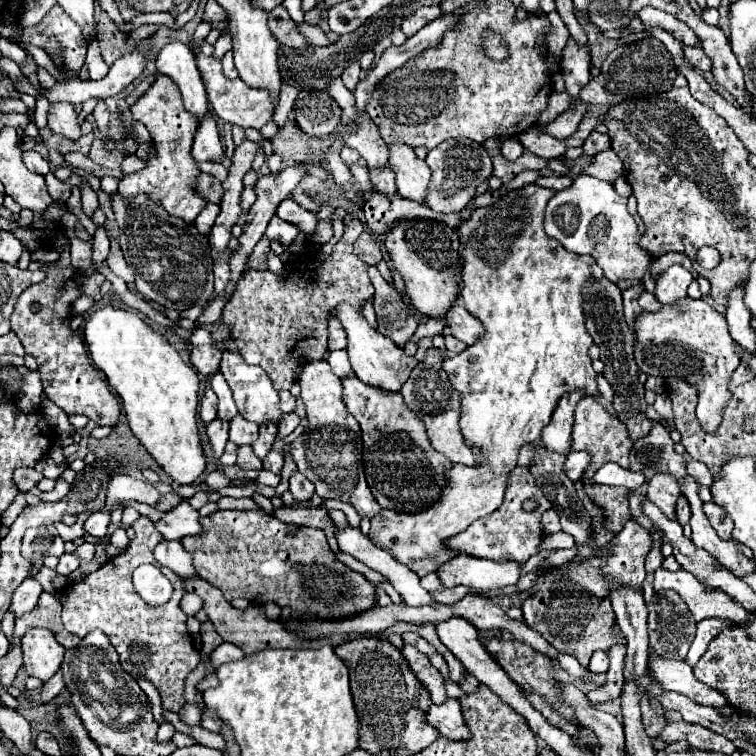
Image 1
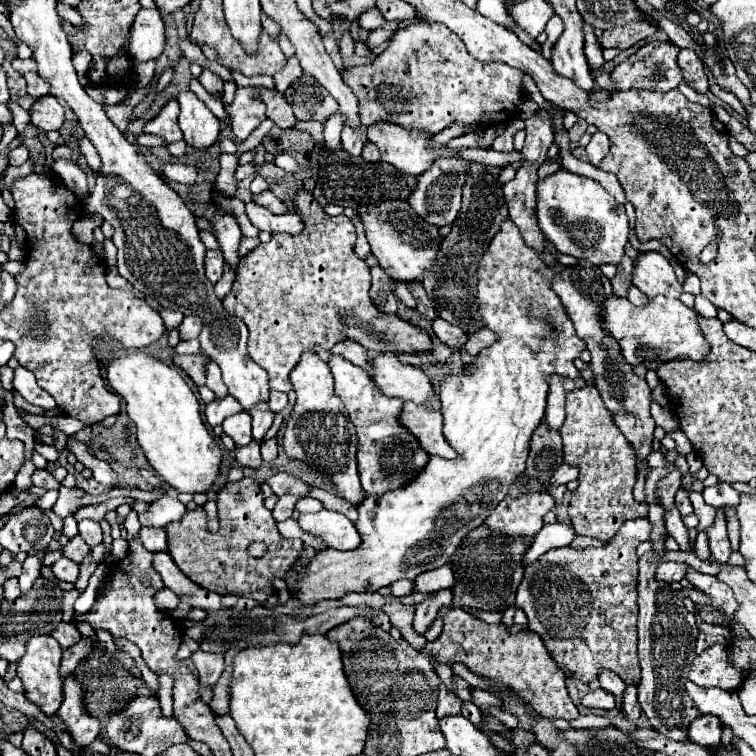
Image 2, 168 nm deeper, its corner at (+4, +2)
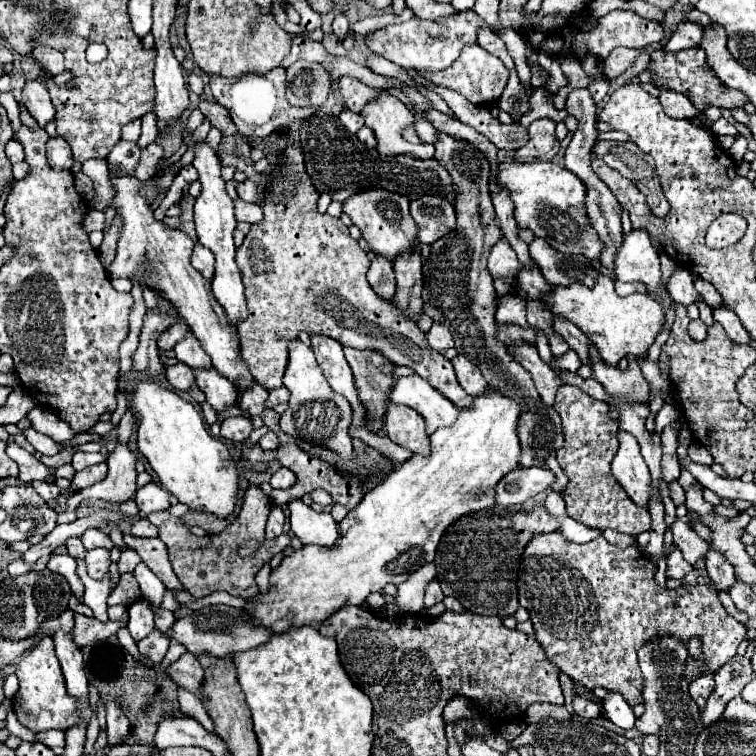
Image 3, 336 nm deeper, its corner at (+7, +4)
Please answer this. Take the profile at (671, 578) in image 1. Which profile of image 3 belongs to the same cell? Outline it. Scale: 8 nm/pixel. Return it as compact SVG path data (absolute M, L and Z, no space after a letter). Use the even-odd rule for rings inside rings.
M674 549L674 553L668 555L668 569L666 569L666 577L668 579L682 579L692 569L694 567L690 563L686 563L686 559L682 557L682 553L678 549Z

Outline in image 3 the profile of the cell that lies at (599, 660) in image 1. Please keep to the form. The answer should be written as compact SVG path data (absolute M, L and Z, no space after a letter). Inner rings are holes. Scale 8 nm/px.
M610 693L604 699L604 717L620 729L632 729L636 721L632 707L622 699L620 693Z

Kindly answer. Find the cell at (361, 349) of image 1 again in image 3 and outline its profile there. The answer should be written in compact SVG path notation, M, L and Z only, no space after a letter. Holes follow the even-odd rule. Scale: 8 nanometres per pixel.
M418 375L396 379L392 387L392 401L418 411L426 421L428 435L432 435L438 427L448 427L458 417L456 405Z

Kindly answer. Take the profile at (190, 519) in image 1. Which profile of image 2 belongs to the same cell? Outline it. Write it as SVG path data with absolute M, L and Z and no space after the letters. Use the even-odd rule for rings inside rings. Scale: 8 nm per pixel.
M165 495L163 499L153 501L145 513L139 513L139 521L147 527L167 527L169 523L181 521L185 513L187 507L177 497Z

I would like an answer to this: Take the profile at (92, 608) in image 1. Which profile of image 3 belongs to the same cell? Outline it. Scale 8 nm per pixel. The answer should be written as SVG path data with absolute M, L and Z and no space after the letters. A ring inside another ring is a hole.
M156 629L156 631L152 631L148 637L144 637L142 641L138 641L138 651L140 651L144 657L148 657L154 665L158 665L158 663L164 659L168 645L170 645L170 641L162 635L162 631Z

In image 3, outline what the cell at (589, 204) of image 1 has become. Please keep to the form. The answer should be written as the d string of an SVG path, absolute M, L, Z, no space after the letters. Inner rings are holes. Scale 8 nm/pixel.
M504 161L498 165L496 183L500 189L506 189L510 193L518 227L530 229L536 237L544 239L550 247L562 253L580 253L588 259L596 259L600 255L602 241L594 233L594 229L590 227L590 219L586 217L586 187L574 173L558 167L552 161Z

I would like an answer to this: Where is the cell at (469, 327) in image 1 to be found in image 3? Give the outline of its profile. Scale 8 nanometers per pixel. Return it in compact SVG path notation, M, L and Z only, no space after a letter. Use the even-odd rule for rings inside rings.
M438 323L432 325L432 329L426 333L426 339L428 339L428 345L434 349L434 351L440 351L444 353L446 349L454 347L454 339L450 335L450 331Z

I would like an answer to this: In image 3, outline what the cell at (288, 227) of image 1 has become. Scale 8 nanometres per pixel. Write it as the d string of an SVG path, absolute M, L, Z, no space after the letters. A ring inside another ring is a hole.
M242 199L234 201L236 209L236 221L246 221L246 223L260 223L262 221L262 207L258 203L246 203Z

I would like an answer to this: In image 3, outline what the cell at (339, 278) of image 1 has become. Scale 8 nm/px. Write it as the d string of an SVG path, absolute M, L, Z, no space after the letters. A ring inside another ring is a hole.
M286 147L280 153L278 163L270 167L264 199L260 203L264 219L262 223L250 227L244 237L244 243L236 249L236 265L242 273L244 295L248 305L248 319L238 325L240 355L250 367L252 377L268 391L282 387L282 375L288 361L288 341L298 337L300 331L306 331L332 337L342 345L350 345L356 349L380 351L394 365L406 365L414 369L416 375L430 381L430 385L440 391L446 399L450 399L458 409L470 407L472 397L458 385L452 363L442 353L428 347L426 335L418 329L416 321L404 319L402 313L390 301L384 301L374 295L372 287L366 281L366 271L370 267L366 251L362 251L358 241L350 237L348 227L338 217L318 213L316 201L318 191L306 173L300 147Z

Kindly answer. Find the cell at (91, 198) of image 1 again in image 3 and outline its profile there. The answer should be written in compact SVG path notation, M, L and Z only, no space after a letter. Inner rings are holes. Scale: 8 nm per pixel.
M50 137L46 143L46 153L48 153L48 163L50 167L72 167L72 151L70 145L60 137Z

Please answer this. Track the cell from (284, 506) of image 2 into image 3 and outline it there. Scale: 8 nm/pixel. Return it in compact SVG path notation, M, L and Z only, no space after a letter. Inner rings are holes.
M272 505L268 525L266 525L266 539L274 539L274 537L282 535L282 527L284 527L284 513L280 507Z

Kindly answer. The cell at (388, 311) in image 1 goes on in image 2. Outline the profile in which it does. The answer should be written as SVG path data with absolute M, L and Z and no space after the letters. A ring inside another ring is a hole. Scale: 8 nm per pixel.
M377 265L371 267L371 301L381 313L397 313L397 297L393 293L393 279Z

